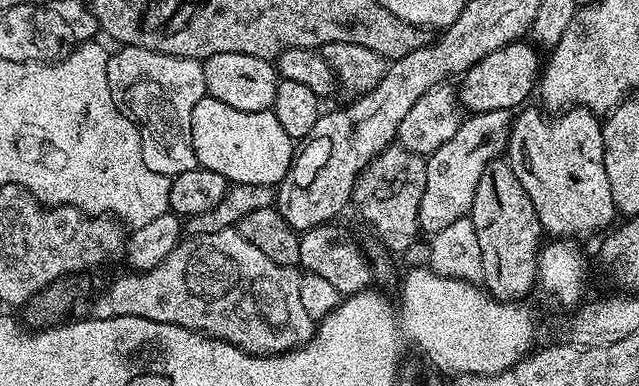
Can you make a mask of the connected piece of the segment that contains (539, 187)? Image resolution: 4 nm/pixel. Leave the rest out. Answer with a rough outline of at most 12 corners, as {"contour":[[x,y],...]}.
{"contour":[[584,107],[512,121],[506,162],[541,232],[611,228],[604,128]]}

